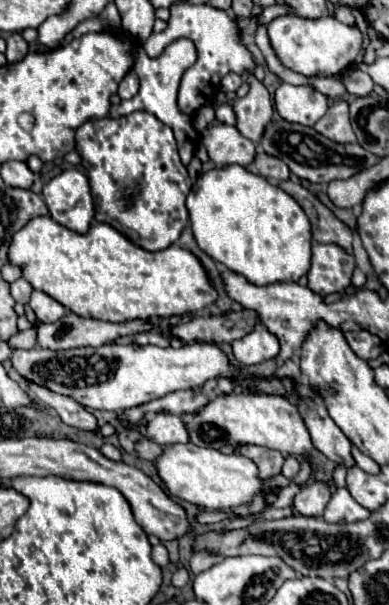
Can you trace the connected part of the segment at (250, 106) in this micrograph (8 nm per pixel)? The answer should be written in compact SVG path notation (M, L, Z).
M246 71L244 79L250 85L250 91L246 97L234 101L234 111L238 117L236 129L250 141L260 141L266 125L272 121L274 115L272 97L252 71Z

